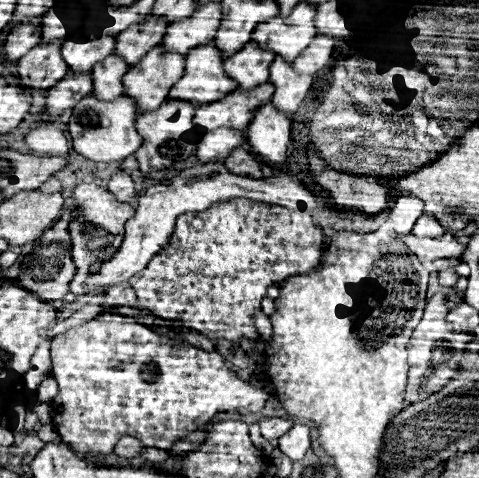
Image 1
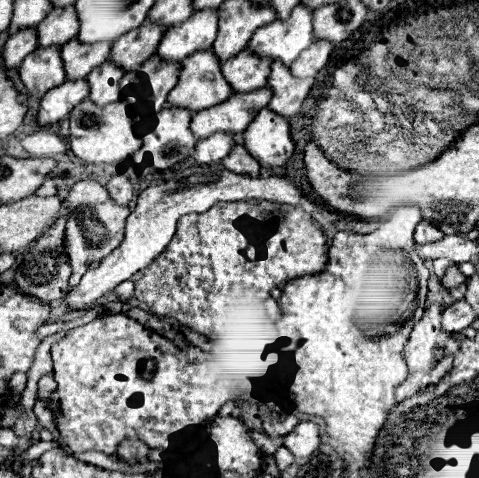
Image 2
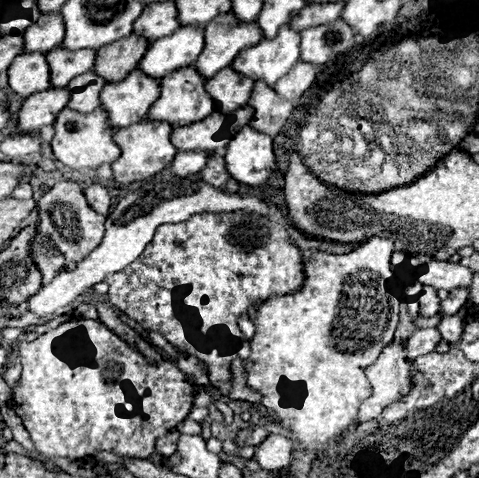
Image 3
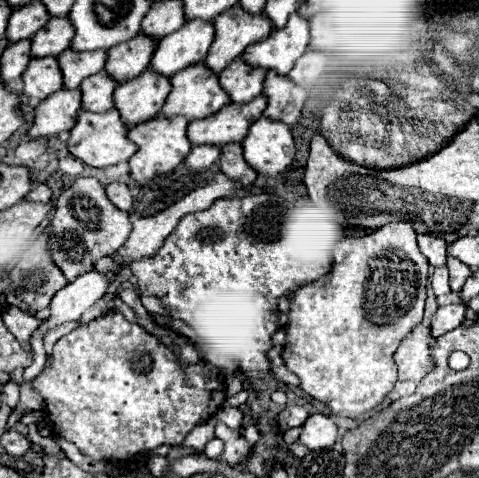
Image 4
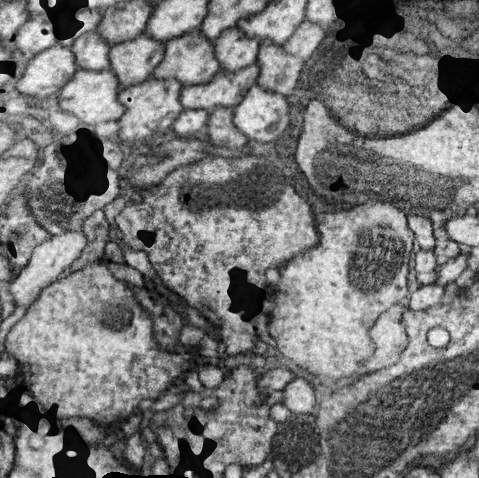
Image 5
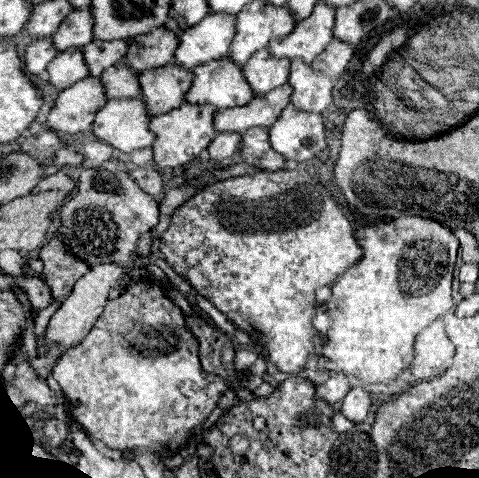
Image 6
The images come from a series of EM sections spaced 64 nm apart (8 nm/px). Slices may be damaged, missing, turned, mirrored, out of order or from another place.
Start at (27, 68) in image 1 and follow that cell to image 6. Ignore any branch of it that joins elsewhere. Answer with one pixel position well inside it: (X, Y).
(69, 68)

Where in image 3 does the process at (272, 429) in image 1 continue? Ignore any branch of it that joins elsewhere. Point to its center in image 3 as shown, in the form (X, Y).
(254, 436)

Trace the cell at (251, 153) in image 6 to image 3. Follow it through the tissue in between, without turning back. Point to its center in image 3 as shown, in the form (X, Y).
(215, 174)

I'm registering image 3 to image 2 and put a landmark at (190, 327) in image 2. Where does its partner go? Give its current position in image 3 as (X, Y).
(160, 336)

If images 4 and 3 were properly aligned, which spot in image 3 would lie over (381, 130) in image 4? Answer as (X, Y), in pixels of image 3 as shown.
(363, 151)

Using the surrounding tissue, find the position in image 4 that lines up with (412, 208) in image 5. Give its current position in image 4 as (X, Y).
(424, 233)

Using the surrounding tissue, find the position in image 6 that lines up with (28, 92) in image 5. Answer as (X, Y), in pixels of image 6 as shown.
(63, 122)

